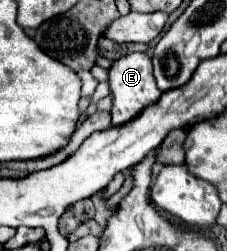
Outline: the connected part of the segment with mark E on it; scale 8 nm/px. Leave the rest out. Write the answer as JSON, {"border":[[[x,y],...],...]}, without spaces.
{"border":[[[128,53],[116,59],[108,69],[108,85],[112,95],[112,125],[122,125],[130,121],[138,115],[138,111],[142,111],[142,107],[154,103],[154,99],[162,95],[152,77],[152,61],[146,53]]]}

